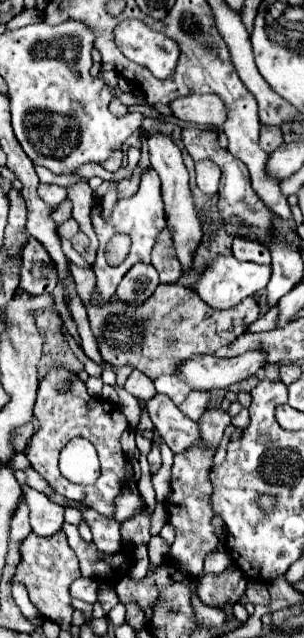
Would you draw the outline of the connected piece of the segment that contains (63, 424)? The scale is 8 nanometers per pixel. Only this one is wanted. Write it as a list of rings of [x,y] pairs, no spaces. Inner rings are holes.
[[[64,367],[52,369],[48,373],[48,377],[40,383],[38,389],[38,397],[34,403],[34,415],[40,421],[40,429],[36,435],[32,435],[32,445],[26,453],[30,465],[44,477],[44,481],[60,495],[72,499],[72,501],[80,501],[92,509],[96,509],[100,515],[114,519],[114,499],[122,493],[124,487],[124,473],[126,473],[126,455],[120,447],[120,437],[122,433],[128,429],[128,421],[124,417],[122,411],[116,411],[114,407],[108,409],[108,413],[92,413],[92,409],[86,407],[86,403],[90,401],[90,395],[86,391],[84,381],[78,379],[76,373],[66,371]],[[66,379],[72,379],[72,389],[68,393],[58,393],[58,385],[64,383]],[[74,437],[82,437],[88,439],[90,443],[94,443],[98,457],[100,457],[100,465],[102,465],[102,473],[98,477],[98,481],[90,487],[82,487],[82,485],[74,485],[68,479],[62,477],[60,469],[58,469],[58,455],[64,449],[64,445],[74,439]]]

